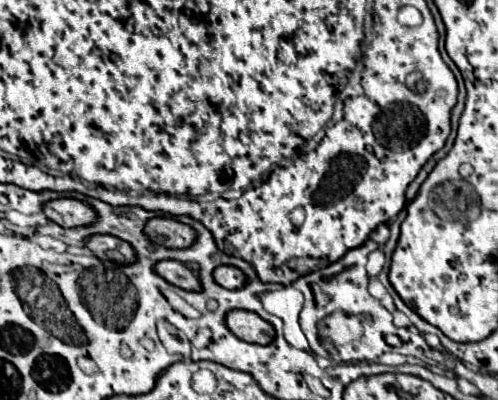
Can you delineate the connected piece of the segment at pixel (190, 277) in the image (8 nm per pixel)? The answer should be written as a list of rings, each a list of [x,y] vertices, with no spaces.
[[[161,261],[155,265],[155,271],[171,285],[177,285],[185,291],[201,291],[199,275],[185,267],[181,261]]]

